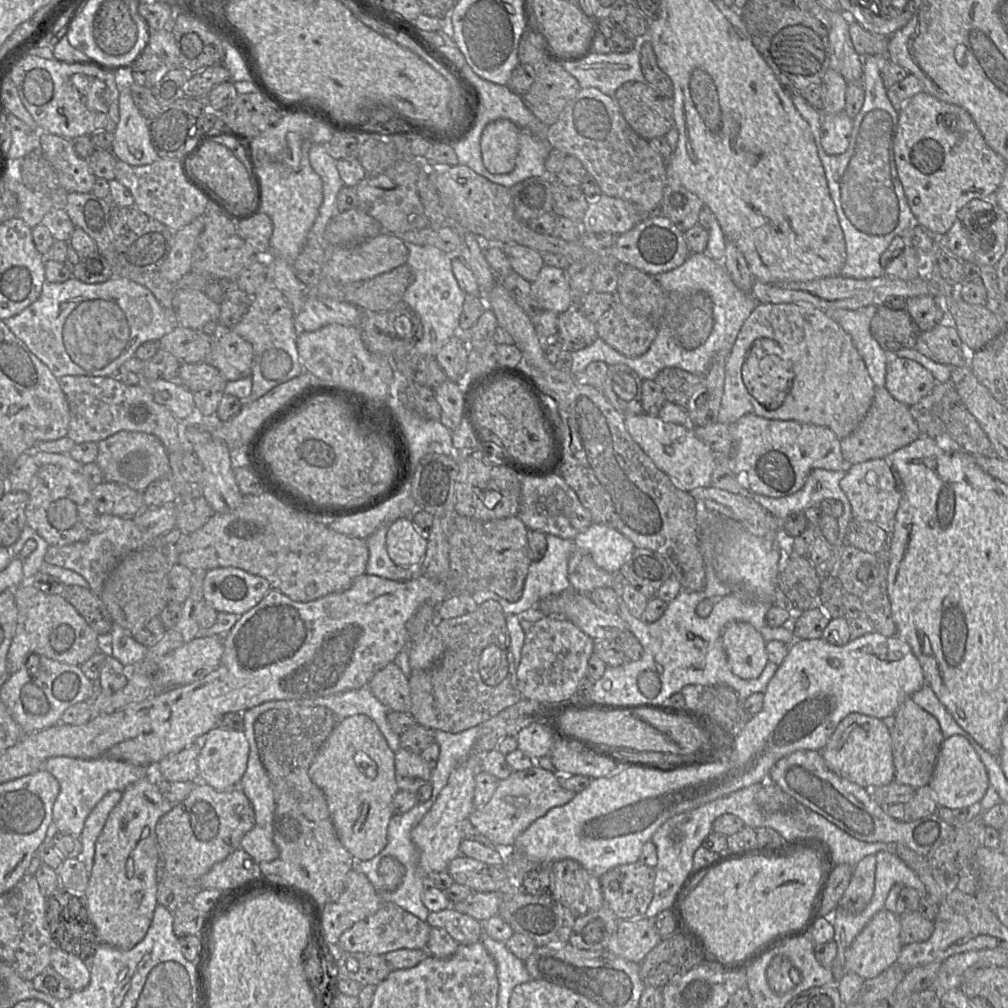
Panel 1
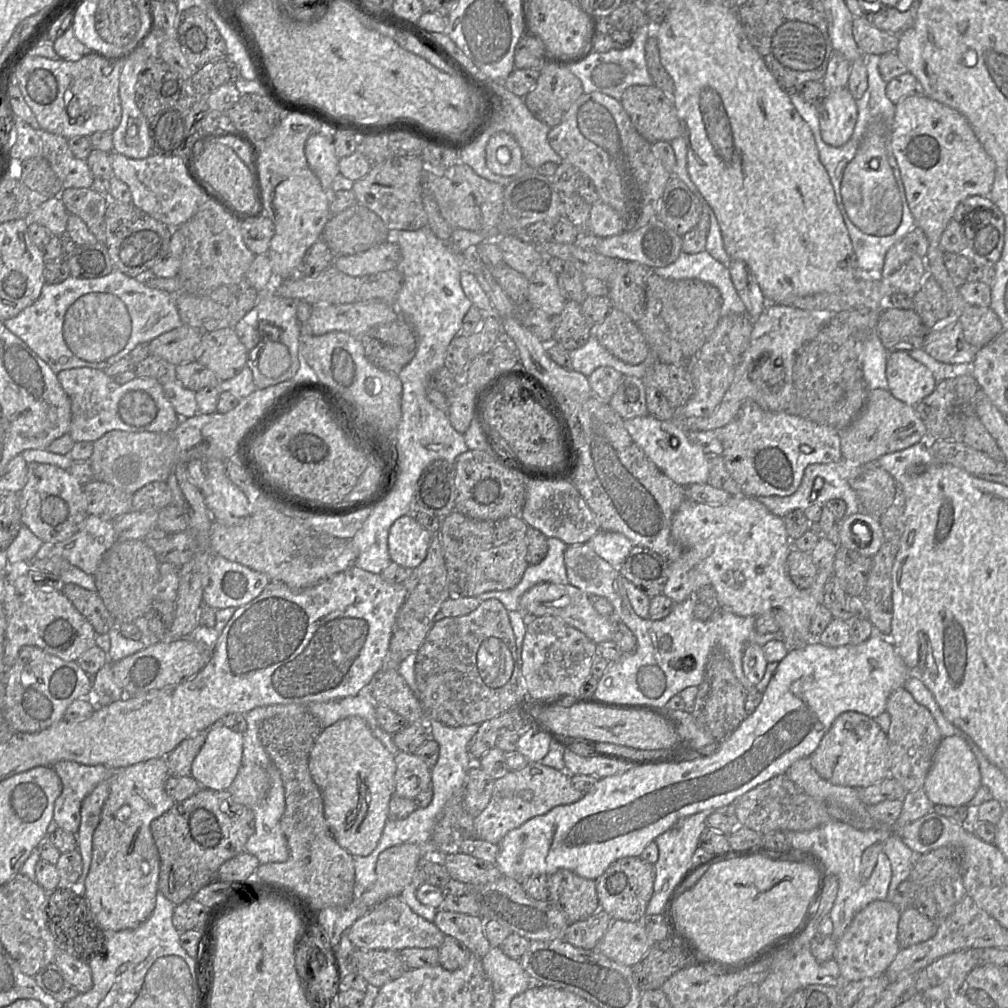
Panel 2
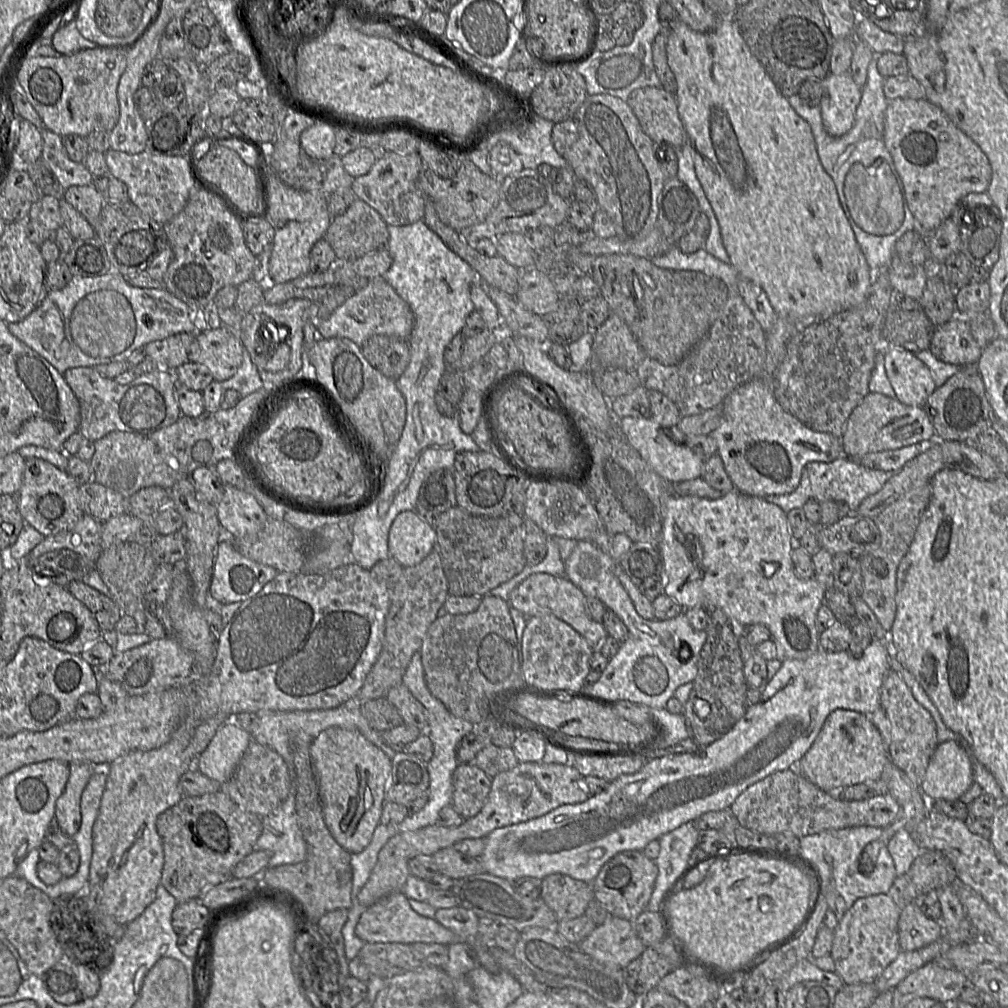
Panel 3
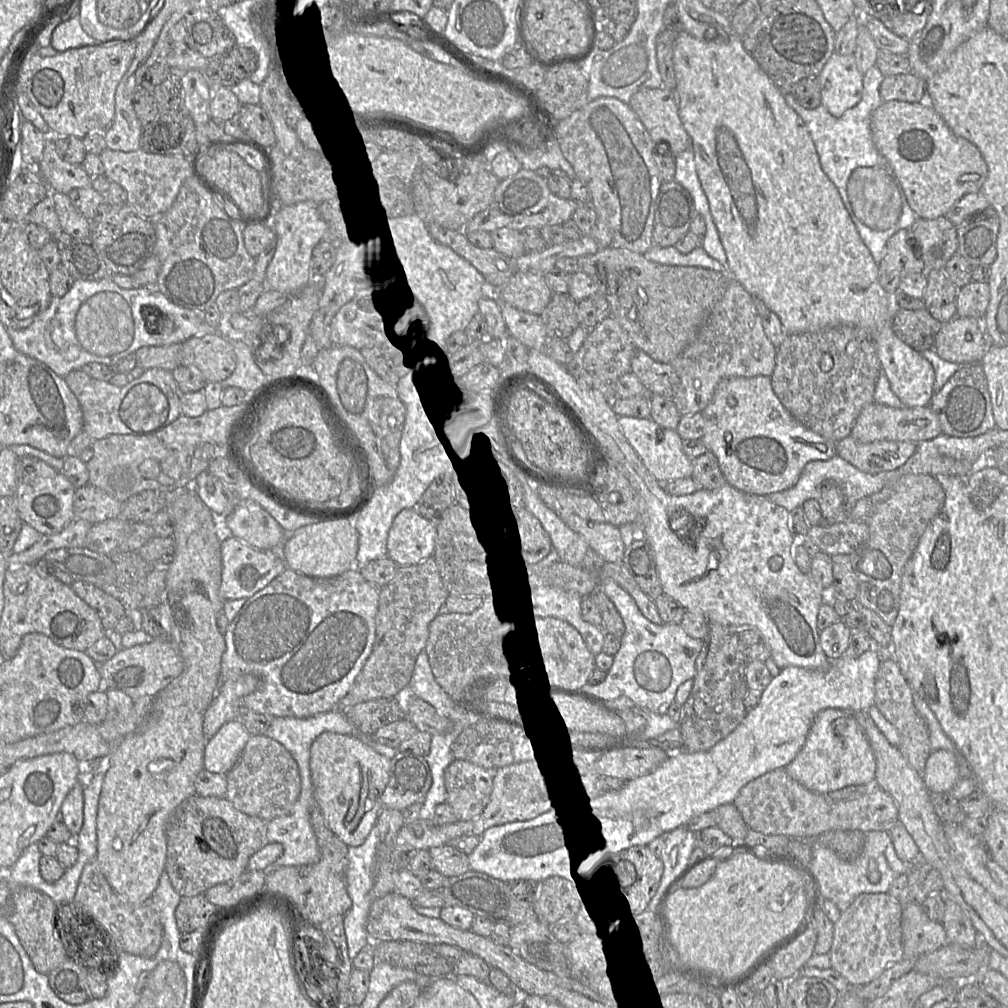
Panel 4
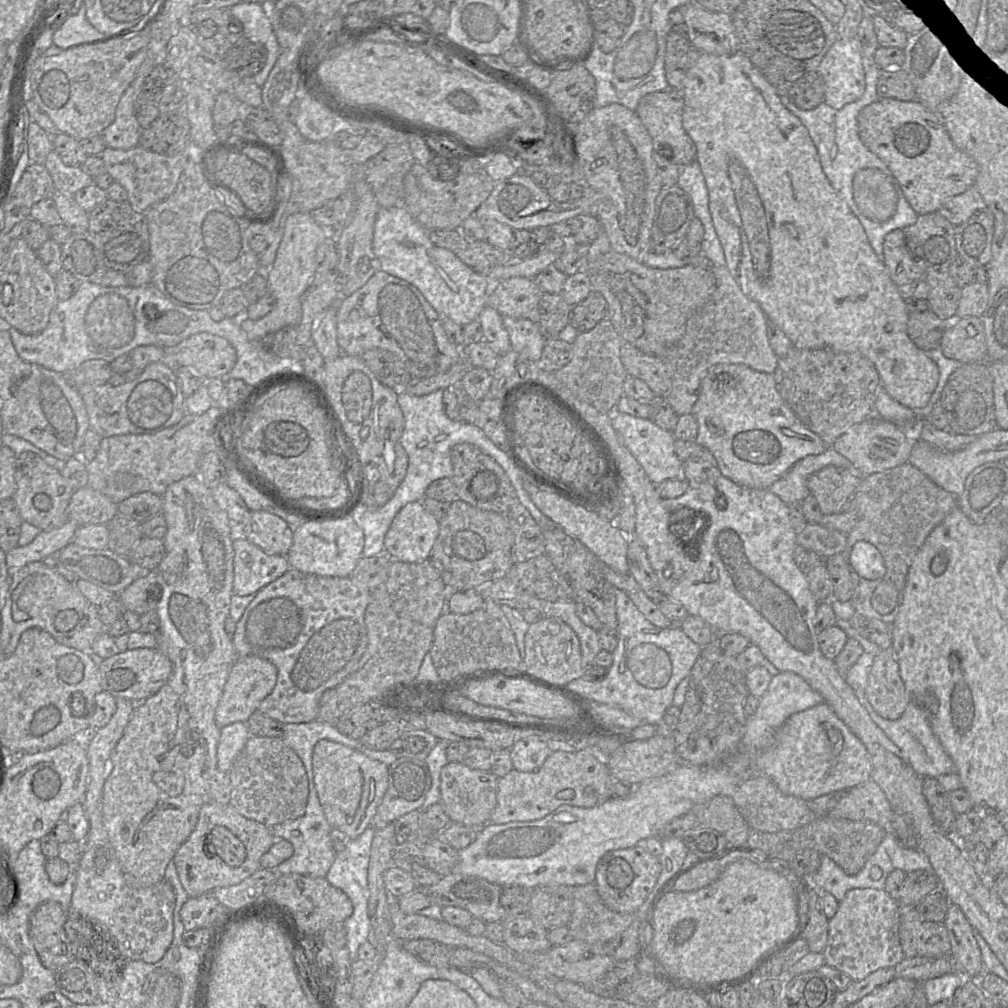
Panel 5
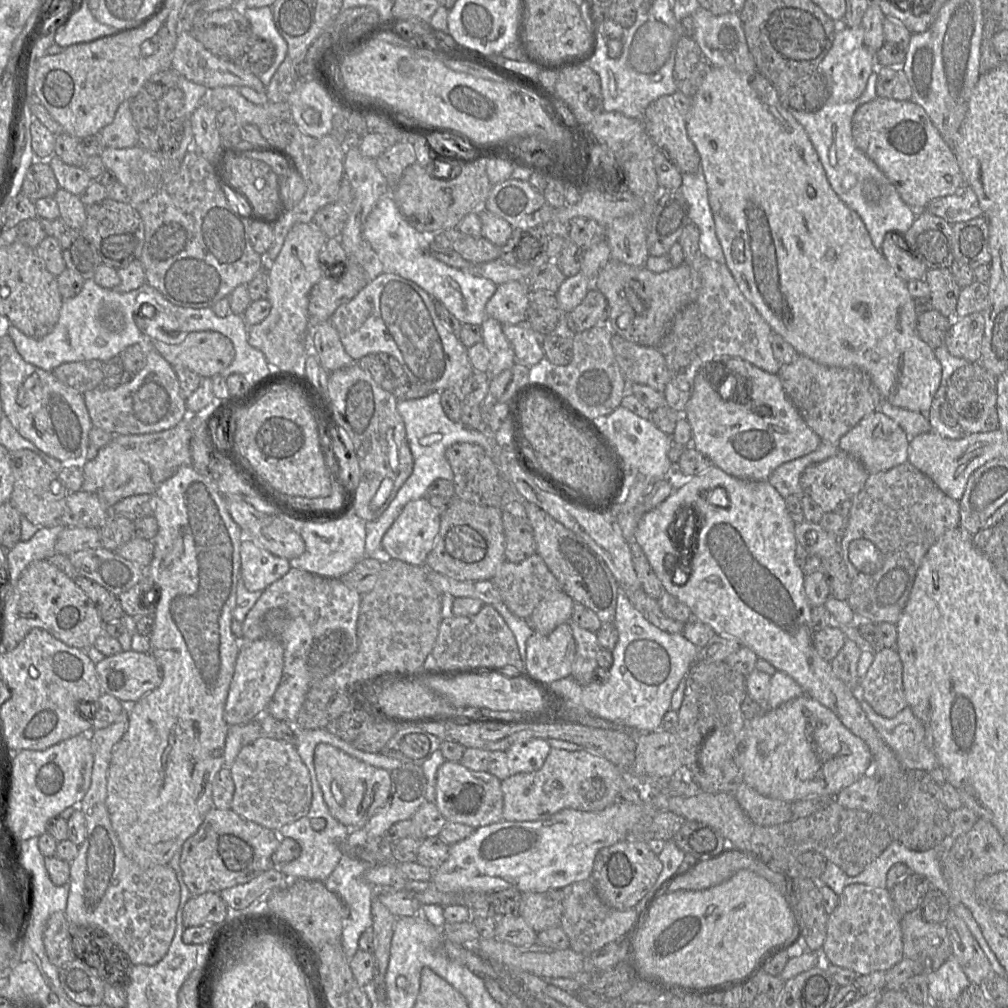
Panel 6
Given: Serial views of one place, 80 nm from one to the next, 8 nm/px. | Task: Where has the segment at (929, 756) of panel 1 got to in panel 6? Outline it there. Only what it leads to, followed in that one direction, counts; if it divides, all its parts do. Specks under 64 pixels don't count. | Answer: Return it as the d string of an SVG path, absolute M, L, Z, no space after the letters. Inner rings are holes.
M883 647L875 651L874 660L860 681L862 696L877 714L892 718L908 706L903 689L903 665L896 649Z

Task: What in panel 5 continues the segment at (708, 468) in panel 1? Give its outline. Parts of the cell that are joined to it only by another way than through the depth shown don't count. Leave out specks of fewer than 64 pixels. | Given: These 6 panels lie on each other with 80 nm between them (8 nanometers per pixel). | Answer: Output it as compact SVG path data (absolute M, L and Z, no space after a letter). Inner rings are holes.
M614 412L611 421L623 444L644 469L652 483L658 485L666 480L682 477L683 462L675 454L675 437L672 432L660 428L650 419L637 418L620 412Z

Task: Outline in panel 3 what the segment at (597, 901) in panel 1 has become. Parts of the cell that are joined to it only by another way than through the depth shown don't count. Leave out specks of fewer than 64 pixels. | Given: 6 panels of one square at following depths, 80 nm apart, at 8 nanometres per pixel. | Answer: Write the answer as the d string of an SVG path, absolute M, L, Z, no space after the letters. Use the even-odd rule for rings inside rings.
M557 873L542 880L540 898L561 921L584 915L594 892L591 883Z

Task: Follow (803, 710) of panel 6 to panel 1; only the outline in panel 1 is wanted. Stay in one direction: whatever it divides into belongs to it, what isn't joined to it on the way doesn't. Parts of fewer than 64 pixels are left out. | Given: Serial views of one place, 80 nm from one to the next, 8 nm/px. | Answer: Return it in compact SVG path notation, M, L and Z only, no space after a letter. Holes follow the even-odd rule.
M861 713L848 714L838 724L821 754L830 770L868 790L887 785L894 780L890 730L879 718Z

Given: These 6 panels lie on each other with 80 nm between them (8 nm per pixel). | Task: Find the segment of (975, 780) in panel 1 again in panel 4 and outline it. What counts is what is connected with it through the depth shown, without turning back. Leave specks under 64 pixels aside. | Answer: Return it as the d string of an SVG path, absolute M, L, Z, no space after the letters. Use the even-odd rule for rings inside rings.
M940 749L932 751L922 774L929 792L948 793L960 780L960 772L955 754Z

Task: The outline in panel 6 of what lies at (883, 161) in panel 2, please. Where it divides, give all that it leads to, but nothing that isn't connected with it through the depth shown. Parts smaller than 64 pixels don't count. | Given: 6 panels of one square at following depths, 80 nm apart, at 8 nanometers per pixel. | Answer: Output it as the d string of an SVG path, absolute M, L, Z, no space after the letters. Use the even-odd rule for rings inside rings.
M875 70L868 78L866 89L856 100L840 104L827 100L816 112L802 112L792 108L789 104L787 95L780 96L780 103L803 126L819 156L832 188L841 200L859 215L869 233L872 244L876 249L881 251L883 240L887 232L897 232L903 236L916 219L917 211L926 209L913 209L907 205L901 199L895 186L889 181L885 174L870 158L861 152L854 143L852 136L853 115L858 107L877 98L877 78L878 73L877 70Z

